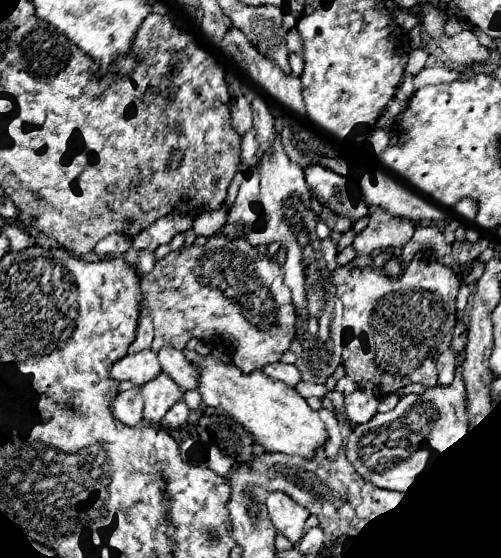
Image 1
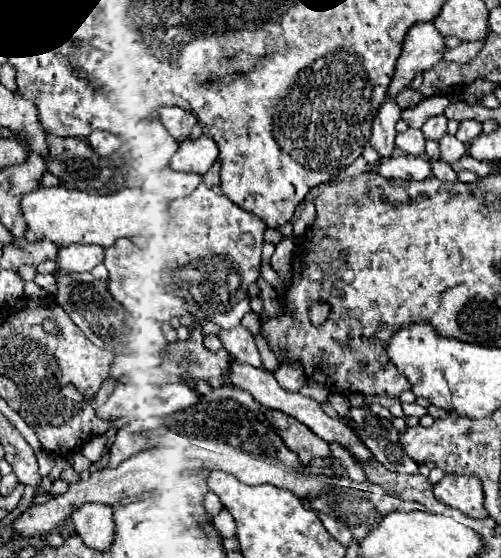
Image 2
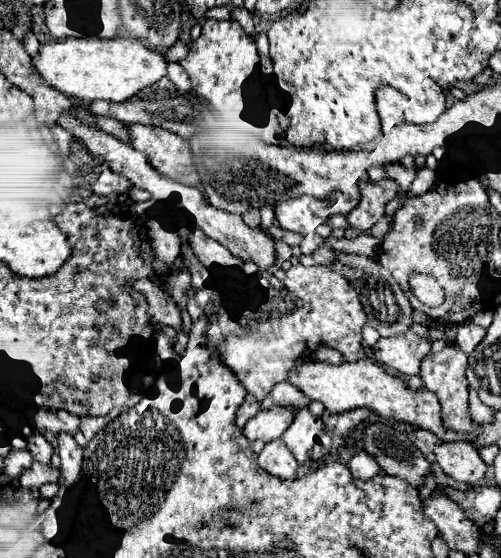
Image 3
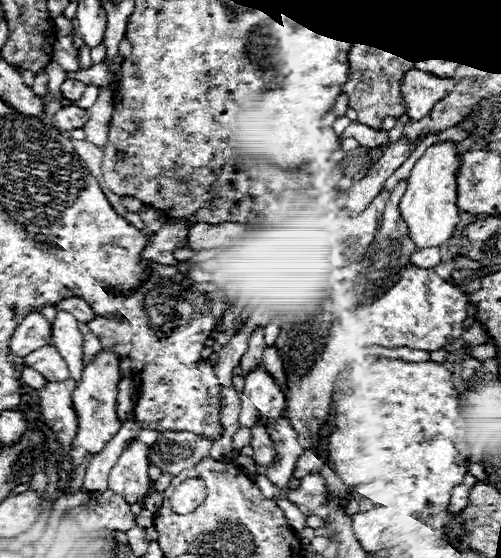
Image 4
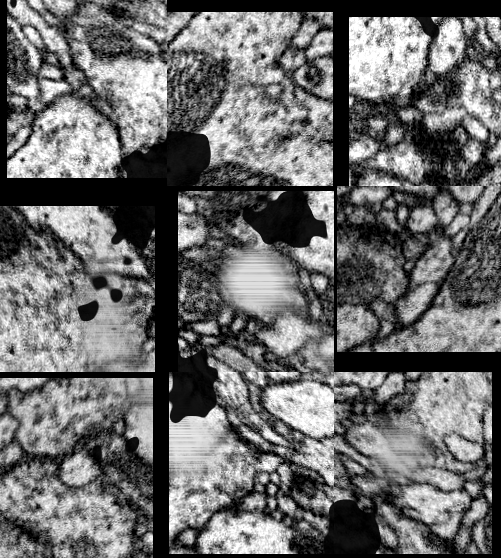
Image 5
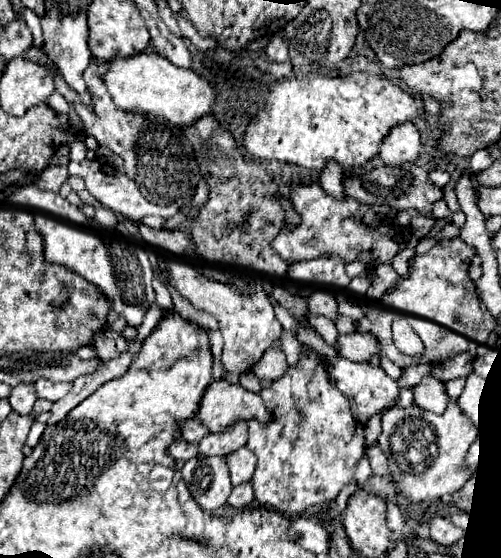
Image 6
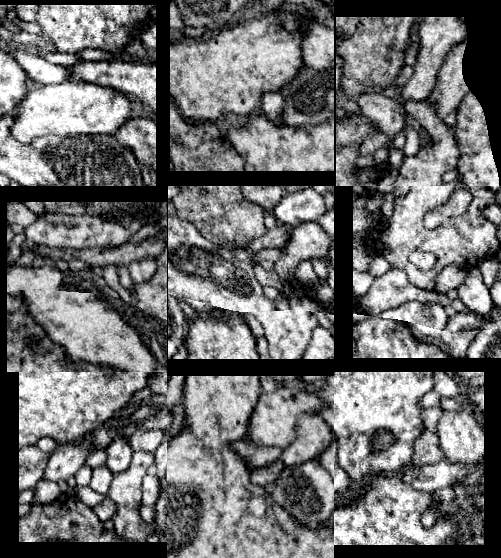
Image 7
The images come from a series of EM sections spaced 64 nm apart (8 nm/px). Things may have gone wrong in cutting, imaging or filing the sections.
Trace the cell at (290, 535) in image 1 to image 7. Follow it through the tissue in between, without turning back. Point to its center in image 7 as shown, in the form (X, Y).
(462, 440)

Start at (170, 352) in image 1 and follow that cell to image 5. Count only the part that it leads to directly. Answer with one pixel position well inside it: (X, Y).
(305, 34)

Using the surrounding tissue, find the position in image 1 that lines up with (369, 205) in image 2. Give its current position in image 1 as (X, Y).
(54, 201)

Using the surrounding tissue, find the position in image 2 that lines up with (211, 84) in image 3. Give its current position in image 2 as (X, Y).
(305, 529)

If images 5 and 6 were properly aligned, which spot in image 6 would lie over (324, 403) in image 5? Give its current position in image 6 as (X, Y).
(162, 80)

